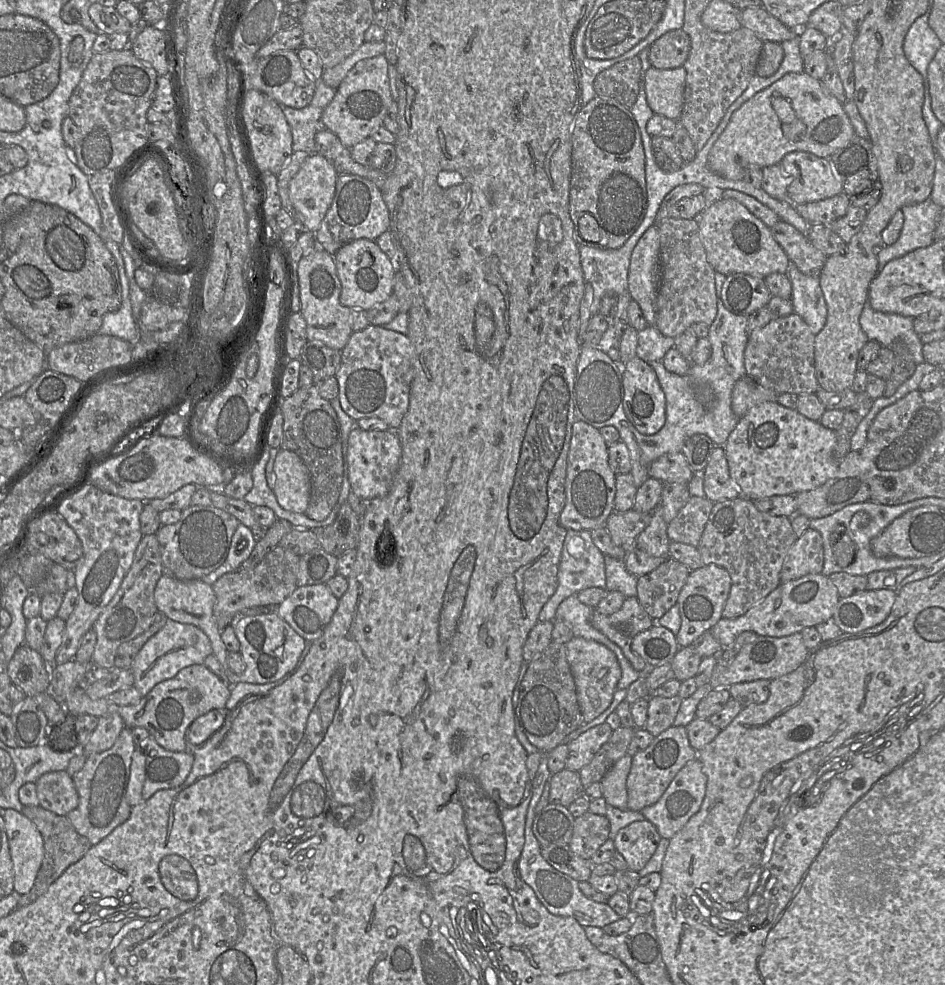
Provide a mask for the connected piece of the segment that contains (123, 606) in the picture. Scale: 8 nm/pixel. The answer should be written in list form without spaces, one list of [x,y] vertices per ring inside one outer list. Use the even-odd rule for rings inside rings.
[[[156,534],[143,535],[119,589],[94,623],[97,642],[91,659],[93,664],[113,668],[118,647],[144,633],[152,625],[158,612],[154,590],[163,574],[164,566]]]

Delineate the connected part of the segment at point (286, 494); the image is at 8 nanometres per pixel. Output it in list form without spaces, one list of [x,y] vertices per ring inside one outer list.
[[[281,449],[275,459],[276,480],[273,493],[279,505],[291,512],[305,514],[311,493],[308,468],[294,452]]]

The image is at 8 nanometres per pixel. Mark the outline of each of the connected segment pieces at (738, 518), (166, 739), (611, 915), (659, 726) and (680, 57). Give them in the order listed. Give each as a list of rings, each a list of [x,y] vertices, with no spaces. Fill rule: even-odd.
[[[743,496],[714,503],[697,548],[704,565],[718,565],[730,574],[731,589],[722,617],[745,614],[781,583],[783,562],[796,539],[791,518],[760,512]]]
[[[194,664],[183,668],[175,677],[158,683],[154,688],[135,705],[117,705],[107,698],[91,699],[82,688],[75,689],[72,694],[66,698],[64,703],[59,703],[65,713],[79,716],[81,714],[90,714],[97,717],[118,714],[128,728],[143,727],[148,730],[155,741],[164,749],[173,752],[186,751],[186,731],[190,724],[199,716],[208,713],[213,709],[224,709],[226,702],[230,697],[232,687],[226,685],[216,674],[208,669],[204,664]]]
[[[539,765],[533,778],[532,798],[528,805],[525,822],[525,842],[518,861],[518,871],[524,882],[535,892],[540,902],[553,915],[574,918],[583,928],[588,926],[600,927],[617,921],[621,917],[607,903],[599,903],[588,899],[579,889],[578,883],[573,878],[557,871],[547,863],[541,855],[541,847],[532,831],[532,825],[536,816],[536,805],[543,792],[545,784],[551,777],[550,770],[545,765]]]
[[[651,695],[648,698],[647,721],[643,729],[656,737],[673,726],[682,700],[679,695],[671,698]]]
[[[681,28],[666,32],[650,46],[649,61],[658,69],[678,68],[687,60],[691,41],[688,34]]]

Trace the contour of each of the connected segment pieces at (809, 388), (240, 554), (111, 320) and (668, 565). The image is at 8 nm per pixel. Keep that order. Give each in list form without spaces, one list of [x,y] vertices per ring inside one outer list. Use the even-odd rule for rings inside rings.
[[[794,312],[785,317],[772,319],[748,337],[744,350],[746,375],[777,395],[815,394],[820,387],[815,375],[815,337],[806,322]]]
[[[240,523],[232,536],[226,560],[217,569],[201,579],[212,586],[223,574],[238,570],[250,556],[256,543],[251,528]]]
[[[122,293],[121,307],[104,315],[99,334],[121,338],[130,344],[141,340],[141,331],[133,317],[129,293]]]
[[[670,557],[653,571],[638,577],[637,599],[653,620],[658,620],[677,604],[689,574],[686,565]]]

